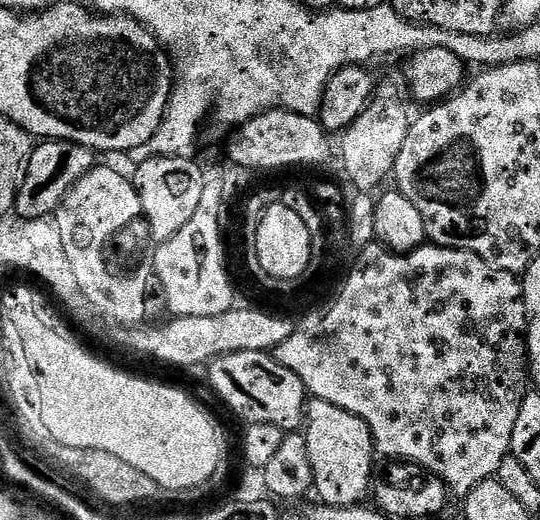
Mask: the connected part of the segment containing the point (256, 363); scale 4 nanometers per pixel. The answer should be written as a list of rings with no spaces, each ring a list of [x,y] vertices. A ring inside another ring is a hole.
[[[245,351],[222,355],[209,364],[210,383],[214,391],[243,419],[243,424],[263,423],[294,433],[305,424],[308,392],[305,385],[268,351]]]

